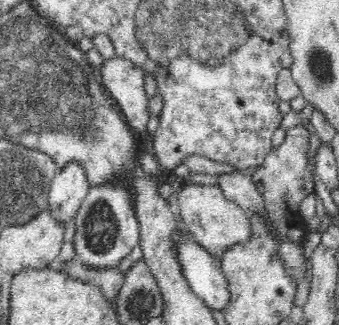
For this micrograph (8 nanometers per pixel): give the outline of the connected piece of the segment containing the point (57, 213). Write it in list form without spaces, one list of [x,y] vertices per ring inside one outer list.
[[[78,162],[65,164],[52,178],[47,210],[57,222],[66,225],[77,215],[89,188],[85,169]]]

